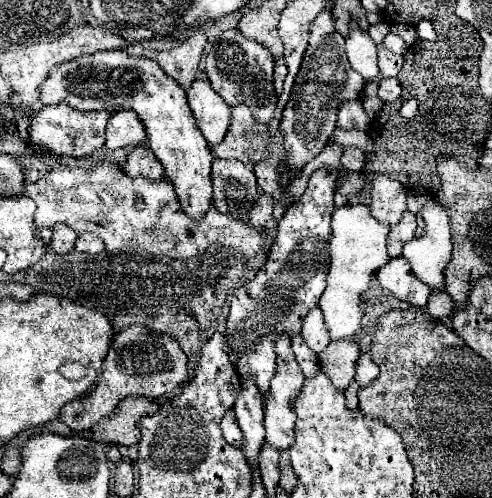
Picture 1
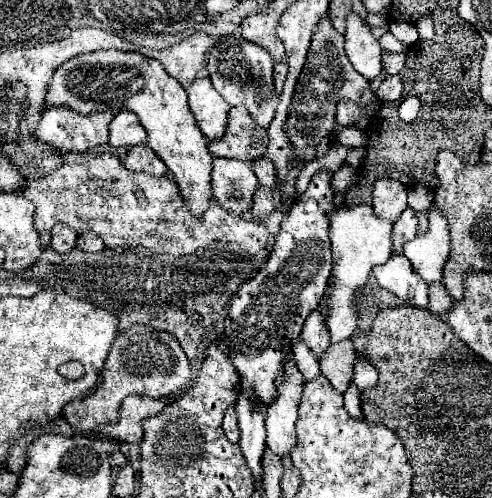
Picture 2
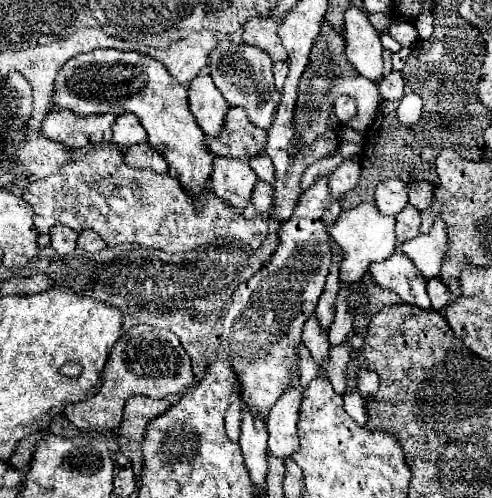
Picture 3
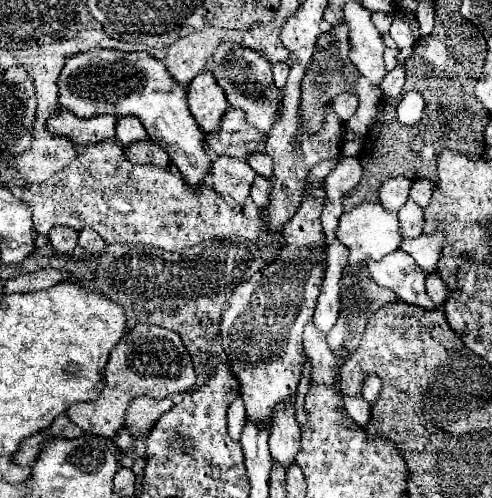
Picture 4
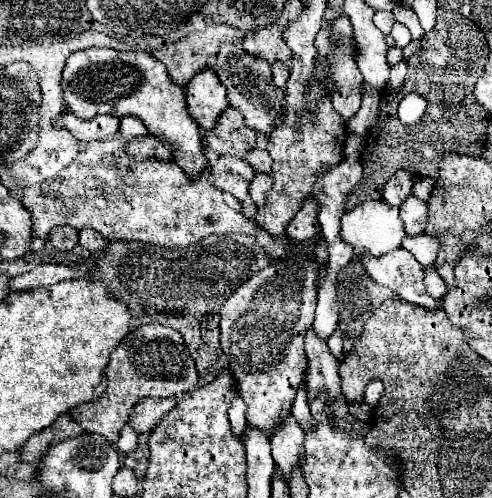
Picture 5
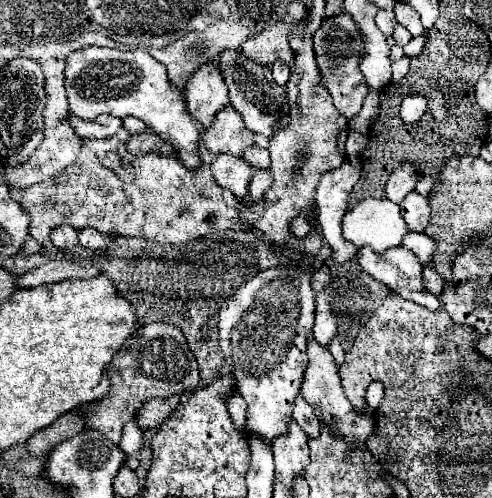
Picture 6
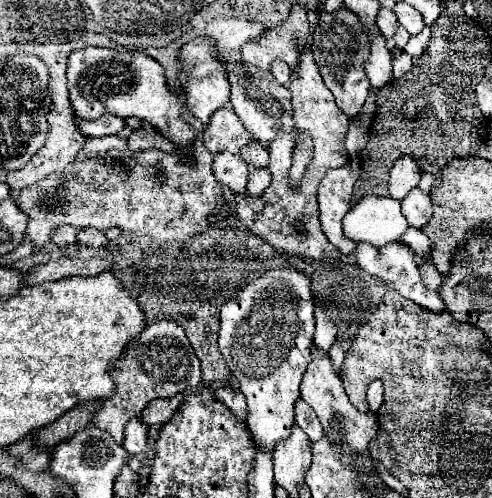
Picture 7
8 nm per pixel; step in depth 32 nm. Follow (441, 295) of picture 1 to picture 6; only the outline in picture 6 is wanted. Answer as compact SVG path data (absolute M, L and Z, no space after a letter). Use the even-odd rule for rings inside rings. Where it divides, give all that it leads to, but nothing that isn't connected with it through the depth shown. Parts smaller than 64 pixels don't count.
M426 264L426 266L422 268L422 276L424 276L424 286L428 288L428 292L440 296L442 288L444 288L444 280L442 280L442 276L434 270L432 264Z

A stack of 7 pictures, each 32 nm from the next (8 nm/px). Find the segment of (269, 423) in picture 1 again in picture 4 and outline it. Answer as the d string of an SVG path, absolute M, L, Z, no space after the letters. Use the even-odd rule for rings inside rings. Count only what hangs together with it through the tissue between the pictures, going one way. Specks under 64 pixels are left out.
M294 398L286 400L276 410L270 426L270 454L282 468L290 468L296 462L296 454L302 450L302 432L294 418Z

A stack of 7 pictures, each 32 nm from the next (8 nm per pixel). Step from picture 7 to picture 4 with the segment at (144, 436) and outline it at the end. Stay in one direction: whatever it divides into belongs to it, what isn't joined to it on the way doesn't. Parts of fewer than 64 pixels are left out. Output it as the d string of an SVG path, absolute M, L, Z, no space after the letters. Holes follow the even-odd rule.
M122 428L120 432L118 432L118 438L116 438L116 446L122 450L122 452L126 452L126 450L132 450L132 446L134 446L134 436L126 430L126 428Z

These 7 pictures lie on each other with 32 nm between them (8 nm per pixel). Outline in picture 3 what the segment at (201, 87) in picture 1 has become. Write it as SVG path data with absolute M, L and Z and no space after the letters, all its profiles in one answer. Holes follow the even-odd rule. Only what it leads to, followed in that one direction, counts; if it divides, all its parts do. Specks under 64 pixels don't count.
M210 74L196 76L190 82L188 104L190 104L190 112L194 112L194 118L198 126L204 130L204 134L214 136L222 130L222 122L228 112L228 102L214 86Z

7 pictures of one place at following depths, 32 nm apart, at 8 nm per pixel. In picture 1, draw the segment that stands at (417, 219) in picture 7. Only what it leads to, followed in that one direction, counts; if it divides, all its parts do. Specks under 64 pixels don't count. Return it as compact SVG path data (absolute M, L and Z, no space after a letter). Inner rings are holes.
M406 210L402 220L390 230L390 236L388 236L390 258L396 258L402 254L402 246L414 238L414 232L416 232L416 216L410 210Z

